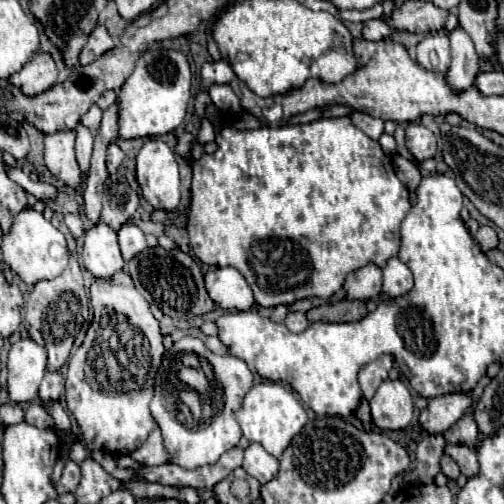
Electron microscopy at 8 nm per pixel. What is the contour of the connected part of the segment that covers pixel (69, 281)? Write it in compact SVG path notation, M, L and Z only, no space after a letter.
M56 212L50 222L66 236L68 250L70 250L70 264L58 278L40 280L40 282L34 284L34 290L32 290L32 294L26 302L26 330L36 344L46 348L46 352L48 352L48 372L58 372L70 356L74 336L80 330L80 322L84 322L88 318L88 296L84 292L84 280L82 280L80 266L78 266L76 242L70 236L70 232L64 224L64 216Z

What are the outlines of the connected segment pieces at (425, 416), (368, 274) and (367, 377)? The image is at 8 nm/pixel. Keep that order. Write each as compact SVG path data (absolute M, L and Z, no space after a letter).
M450 392L428 400L428 408L420 412L420 424L430 434L442 434L456 424L474 404L472 392Z
M366 264L356 272L346 276L344 282L348 300L370 300L382 292L382 268L376 264Z
M380 356L378 360L362 366L362 370L358 372L358 384L366 400L370 400L376 394L378 386L388 378L390 368L392 368L392 356Z

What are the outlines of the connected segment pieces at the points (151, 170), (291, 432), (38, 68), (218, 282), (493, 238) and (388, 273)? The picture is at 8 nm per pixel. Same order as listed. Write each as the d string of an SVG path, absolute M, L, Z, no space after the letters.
M146 140L136 156L136 176L144 198L160 210L174 210L180 202L180 174L174 152L160 140Z
M268 380L260 382L260 384L254 384L248 390L236 418L238 418L238 424L242 426L244 436L250 442L260 442L276 458L282 456L282 452L286 450L290 440L302 430L302 426L308 420L306 410L298 402L298 398L286 386L276 384L276 382L268 382Z
M38 52L30 62L24 64L20 72L10 76L10 82L16 84L28 96L42 94L58 82L56 62L48 52Z
M236 268L210 270L206 276L210 298L224 310L250 310L256 300L246 278Z
M482 226L474 238L476 238L476 242L480 244L480 248L482 248L484 252L494 250L494 248L498 246L498 234L496 234L490 226Z
M390 258L384 266L384 292L394 298L406 294L412 288L412 272L400 258Z

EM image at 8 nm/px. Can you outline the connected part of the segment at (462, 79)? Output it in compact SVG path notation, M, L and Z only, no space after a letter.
M456 26L450 32L450 44L452 44L452 66L448 68L446 76L452 90L460 92L472 86L478 74L478 54L472 46L472 38L466 34L462 26Z

